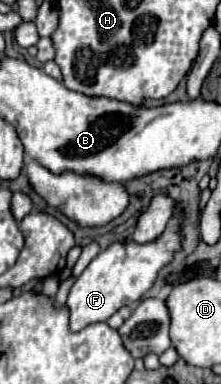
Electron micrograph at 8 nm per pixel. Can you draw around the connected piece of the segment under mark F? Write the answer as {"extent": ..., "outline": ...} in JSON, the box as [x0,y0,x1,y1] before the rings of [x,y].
{"extent":[67,217,181,331],"outline":[[[173,217],[167,223],[165,233],[155,241],[155,243],[145,243],[137,245],[133,241],[127,243],[113,243],[105,251],[101,251],[89,265],[87,269],[75,279],[69,297],[67,297],[67,309],[71,313],[69,319],[69,329],[71,331],[81,331],[83,327],[91,323],[101,323],[107,321],[117,309],[123,305],[133,305],[135,301],[141,299],[141,295],[153,285],[159,269],[171,261],[173,253],[181,247],[181,237],[179,237],[179,217]]]}

